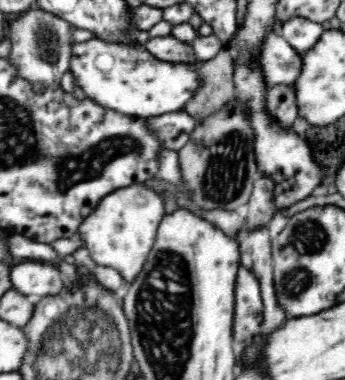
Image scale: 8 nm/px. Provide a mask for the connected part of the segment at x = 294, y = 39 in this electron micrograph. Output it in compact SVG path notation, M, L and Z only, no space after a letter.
M289 17L278 29L278 32L301 54L315 45L323 31L320 23L306 17Z

